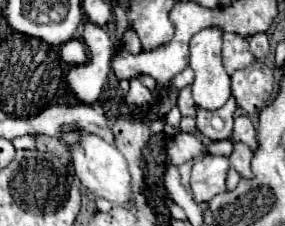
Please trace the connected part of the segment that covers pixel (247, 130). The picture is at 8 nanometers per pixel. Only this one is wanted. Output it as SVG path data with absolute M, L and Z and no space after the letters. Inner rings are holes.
M238 116L234 120L234 132L232 132L232 142L244 142L252 150L256 148L256 132L248 116Z

